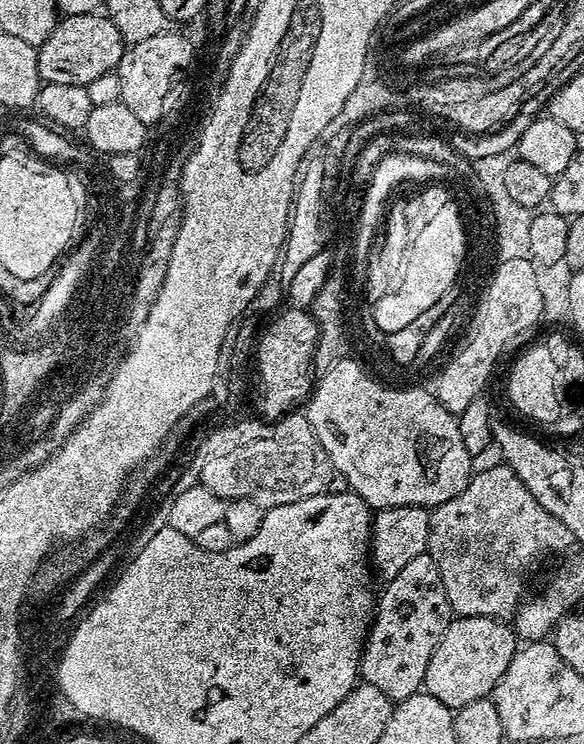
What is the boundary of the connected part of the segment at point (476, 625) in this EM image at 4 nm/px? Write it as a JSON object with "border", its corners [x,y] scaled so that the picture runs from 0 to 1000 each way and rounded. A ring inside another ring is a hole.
{"border":[[[781,828],[764,841],[764,852],[757,852],[757,863],[750,863],[743,879],[736,879],[724,929],[776,954],[841,937],[885,870],[887,856],[865,835]]]}

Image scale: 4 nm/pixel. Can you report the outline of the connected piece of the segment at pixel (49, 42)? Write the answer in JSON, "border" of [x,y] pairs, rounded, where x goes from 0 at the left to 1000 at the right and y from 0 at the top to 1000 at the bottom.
{"border":[[[149,16],[139,22],[110,22],[98,31],[94,40],[79,51],[75,59],[67,60],[62,77],[65,78],[65,99],[77,113],[106,110],[118,116],[147,116],[161,110],[161,105],[175,105],[175,99],[199,95],[212,71],[216,55],[202,40],[202,35],[183,19]]]}

